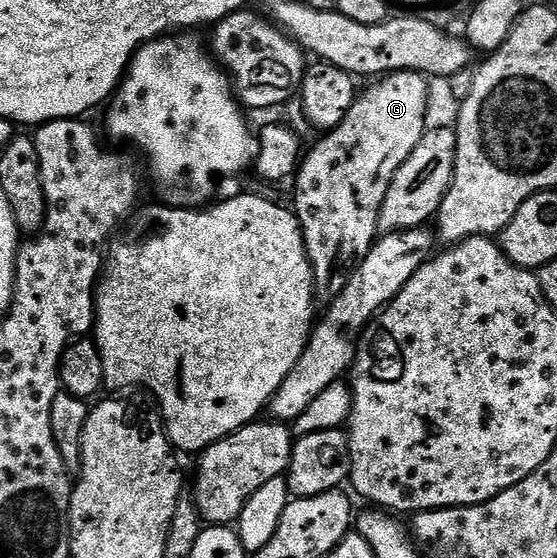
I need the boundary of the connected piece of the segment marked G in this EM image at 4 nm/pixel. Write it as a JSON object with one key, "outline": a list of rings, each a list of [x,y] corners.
{"outline":[[[387,73],[380,79],[374,80],[369,90],[362,92],[358,96],[357,102],[351,107],[351,111],[347,111],[347,115],[343,119],[343,123],[339,123],[339,127],[328,130],[324,134],[325,137],[313,150],[304,154],[303,160],[295,174],[295,182],[297,181],[297,190],[293,193],[292,208],[297,214],[297,221],[301,224],[303,231],[303,239],[307,247],[307,255],[309,262],[313,268],[313,292],[318,302],[322,301],[322,306],[328,307],[334,299],[339,295],[339,291],[343,291],[343,287],[348,283],[350,277],[356,271],[361,260],[368,255],[370,249],[373,248],[374,241],[379,236],[377,228],[377,220],[381,214],[383,207],[383,199],[387,195],[387,187],[391,187],[391,179],[395,175],[395,171],[399,171],[399,167],[403,167],[403,163],[407,159],[407,155],[411,155],[411,151],[415,151],[415,147],[419,143],[419,139],[426,133],[427,124],[425,125],[425,112],[429,109],[429,85],[423,73]]]}

